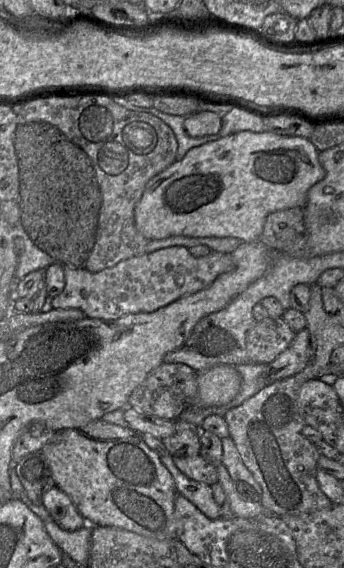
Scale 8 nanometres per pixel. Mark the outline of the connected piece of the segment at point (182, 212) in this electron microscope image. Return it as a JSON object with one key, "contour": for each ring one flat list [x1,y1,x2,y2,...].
{"contour":[[249,131,238,132,216,141,212,141,189,150,183,159,175,161,167,169,156,175,147,184,144,193,135,207,135,226,138,232,147,240,160,240,171,236,185,236,192,238,236,238,244,243,259,240,267,217,275,212,291,208,303,208,307,201,309,189,321,181,325,170,318,159,319,151,309,139,293,136,280,136,270,132,254,133]]}

